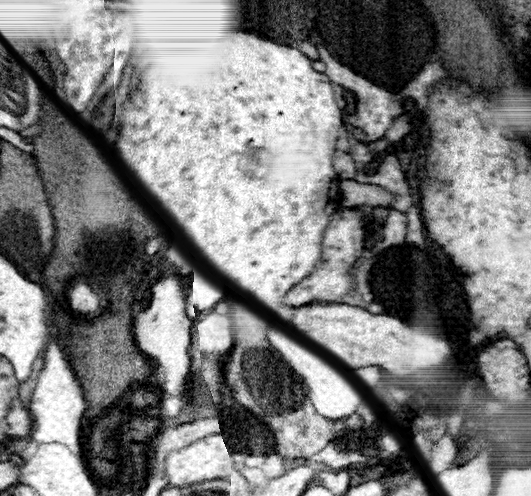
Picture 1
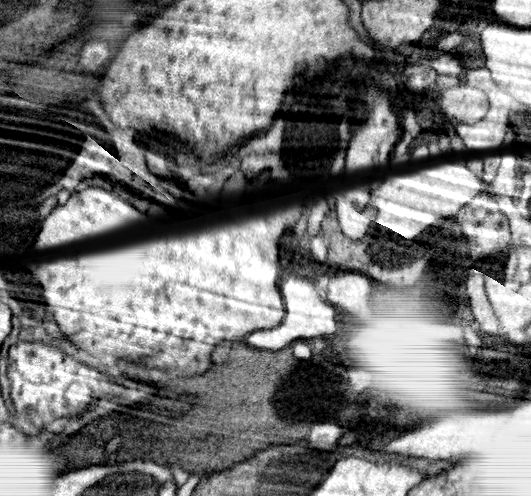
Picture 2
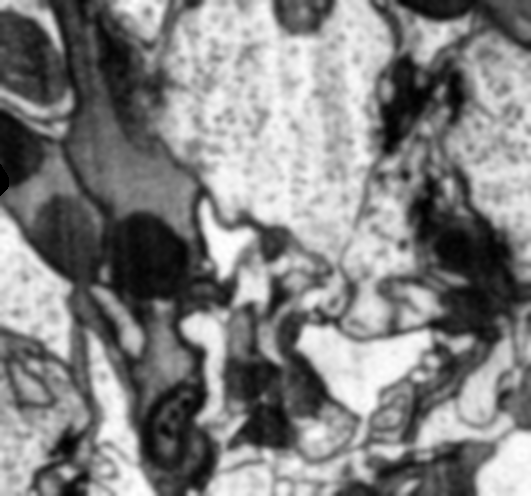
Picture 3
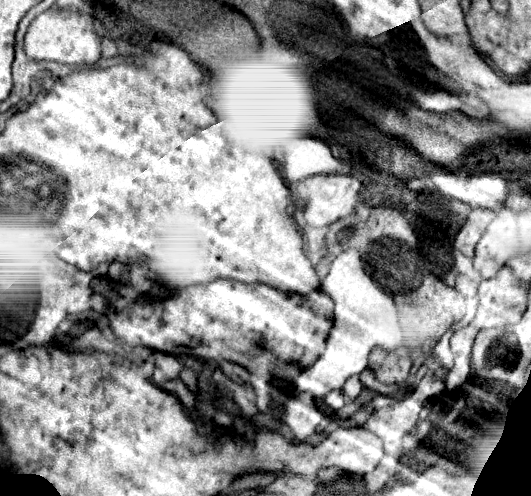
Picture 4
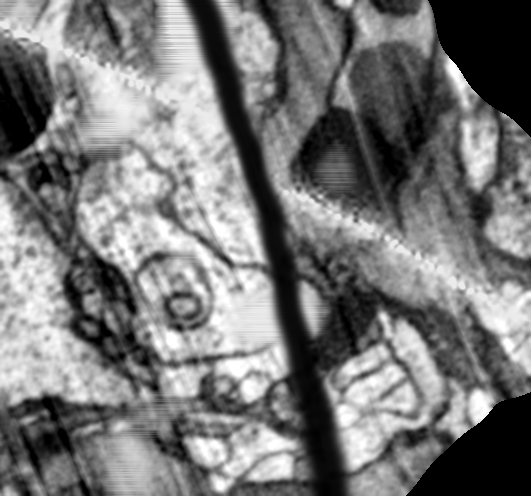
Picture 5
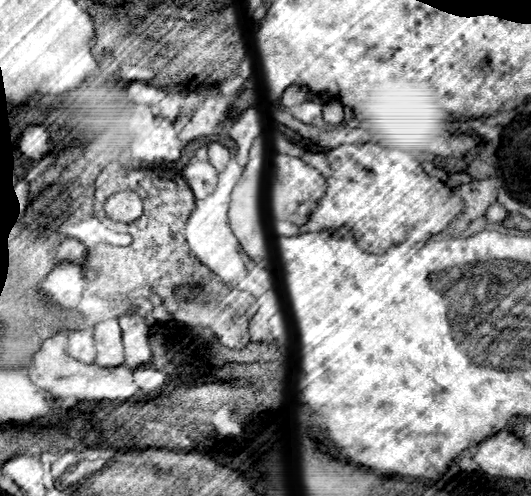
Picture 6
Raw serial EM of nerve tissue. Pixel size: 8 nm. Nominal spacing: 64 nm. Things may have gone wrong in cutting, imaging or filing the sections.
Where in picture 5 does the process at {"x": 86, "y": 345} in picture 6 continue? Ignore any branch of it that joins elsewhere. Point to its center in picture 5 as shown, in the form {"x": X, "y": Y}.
{"x": 403, "y": 399}

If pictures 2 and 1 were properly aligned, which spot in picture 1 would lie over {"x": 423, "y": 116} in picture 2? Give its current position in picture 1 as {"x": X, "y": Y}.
{"x": 411, "y": 399}

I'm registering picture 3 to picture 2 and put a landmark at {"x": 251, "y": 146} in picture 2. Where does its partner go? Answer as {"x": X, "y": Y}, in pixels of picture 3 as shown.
{"x": 458, "y": 187}

